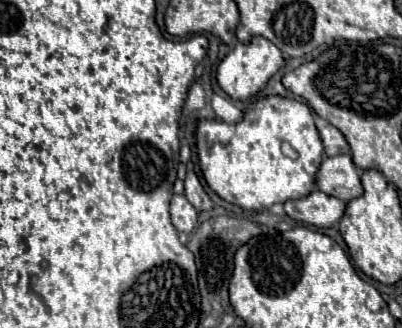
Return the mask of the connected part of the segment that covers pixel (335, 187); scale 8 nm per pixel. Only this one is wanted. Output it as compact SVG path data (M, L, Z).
M351 155L325 157L317 173L317 187L319 191L343 201L361 197L361 177Z

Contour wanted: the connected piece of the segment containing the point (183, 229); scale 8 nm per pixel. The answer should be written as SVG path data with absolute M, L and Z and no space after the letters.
M173 195L171 221L179 233L191 233L191 229L197 225L197 211L185 195Z

